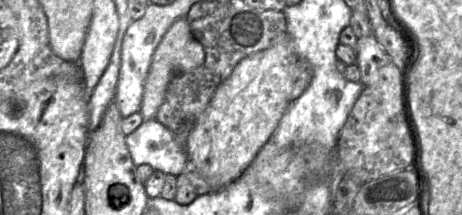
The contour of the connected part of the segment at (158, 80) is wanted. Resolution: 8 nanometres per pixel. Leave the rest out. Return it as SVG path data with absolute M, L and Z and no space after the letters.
M186 17L176 20L168 29L156 48L146 77L140 113L147 119L156 119L170 80L180 72L191 71L203 64L205 51L202 44L193 36Z

